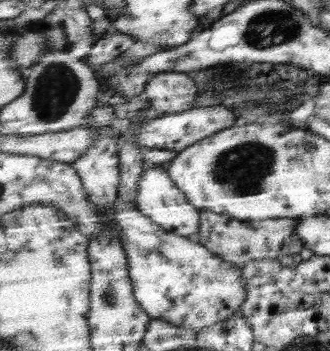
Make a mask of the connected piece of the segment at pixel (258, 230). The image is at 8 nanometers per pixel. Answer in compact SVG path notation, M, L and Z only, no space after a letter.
M202 211L202 228L199 240L209 247L214 253L245 268L249 262L257 258L279 258L285 246L285 240L297 232L297 225L301 218L277 218L268 220L238 220L213 212Z

